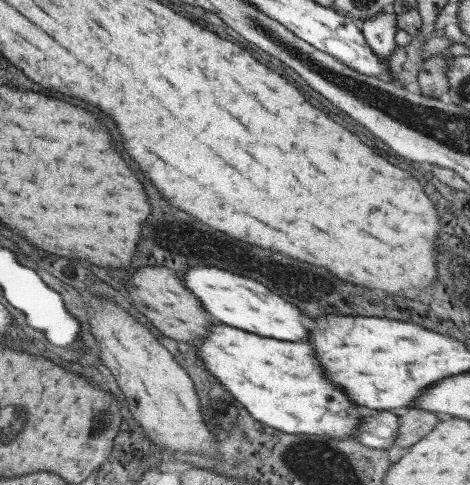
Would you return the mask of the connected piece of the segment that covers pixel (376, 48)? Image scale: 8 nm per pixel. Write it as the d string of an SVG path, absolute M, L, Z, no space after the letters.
M385 9L375 18L359 23L364 38L374 54L386 63L391 59L396 47L394 35L398 28L395 18L396 14L391 9Z

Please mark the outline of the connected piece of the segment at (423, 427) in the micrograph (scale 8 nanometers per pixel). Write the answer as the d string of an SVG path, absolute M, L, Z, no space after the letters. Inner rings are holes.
M410 410L406 416L398 418L398 422L400 422L400 426L398 426L396 446L408 448L408 446L416 444L420 438L424 438L438 424L438 418L432 412Z

